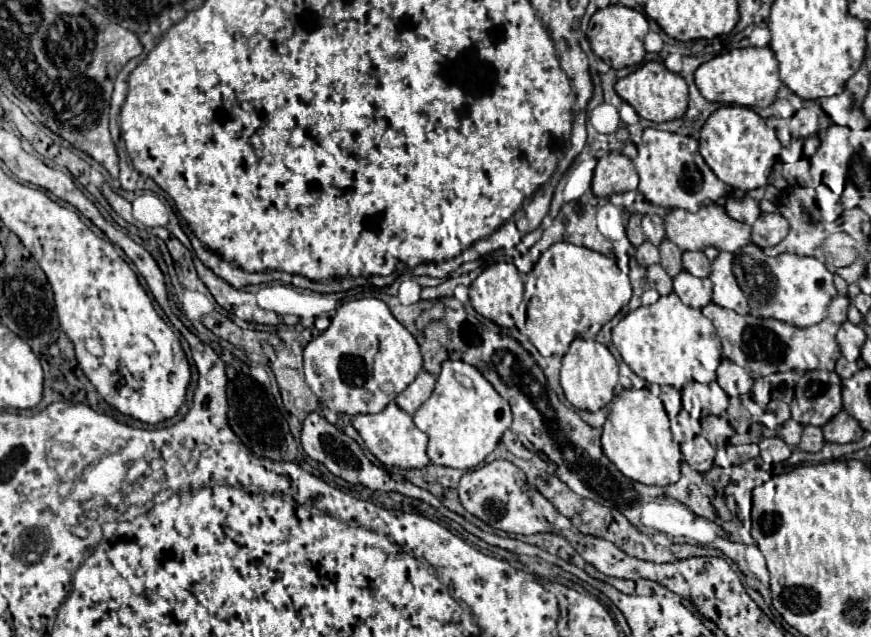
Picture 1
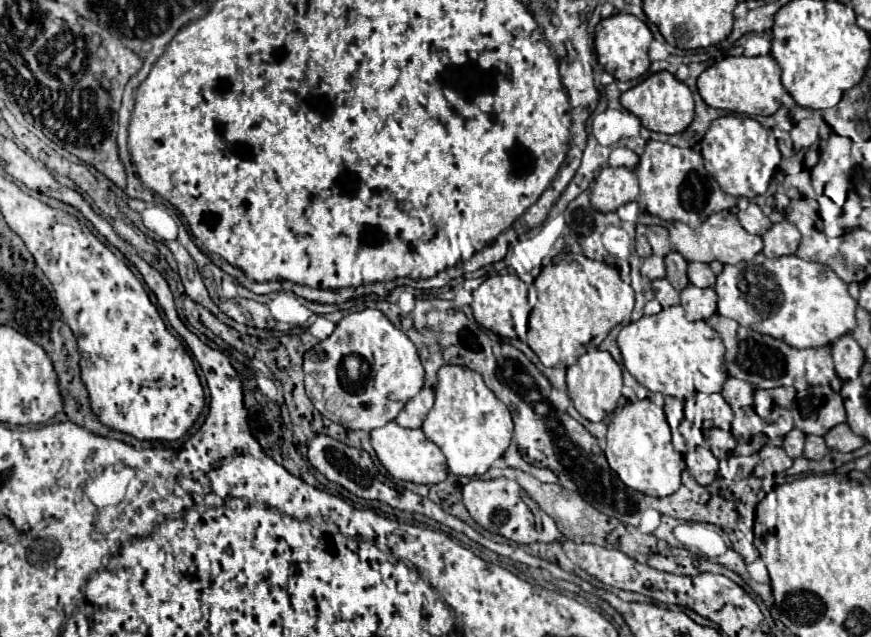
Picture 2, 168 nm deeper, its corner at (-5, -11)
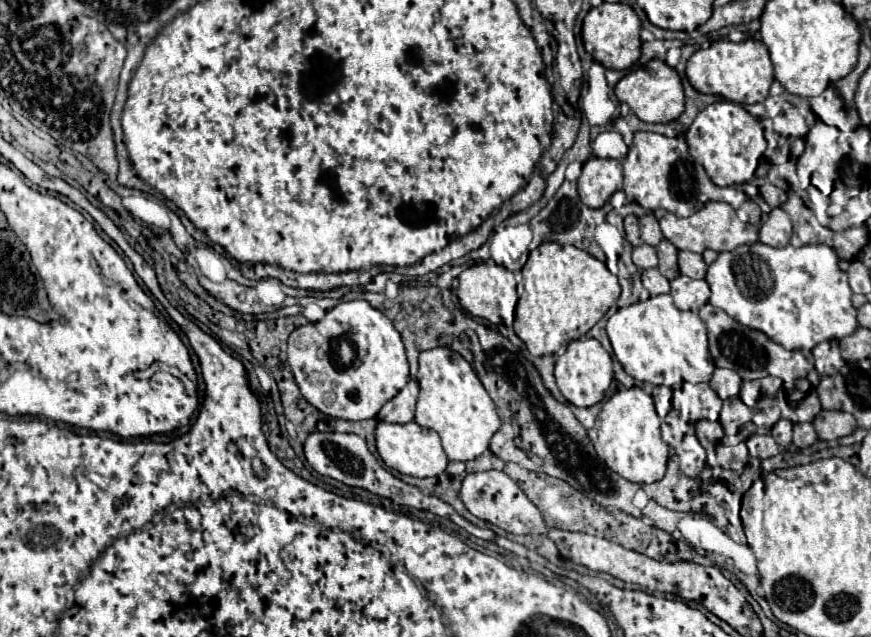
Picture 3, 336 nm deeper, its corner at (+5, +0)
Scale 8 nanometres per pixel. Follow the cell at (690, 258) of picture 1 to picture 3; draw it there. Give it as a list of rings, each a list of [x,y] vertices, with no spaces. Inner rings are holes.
[[[678,252],[678,266],[680,274],[690,278],[704,278],[706,276],[706,262],[702,260],[702,254],[696,252]]]

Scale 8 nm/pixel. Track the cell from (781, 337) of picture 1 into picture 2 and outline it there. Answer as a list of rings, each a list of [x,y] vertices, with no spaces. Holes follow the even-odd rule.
[[[712,315],[706,321],[724,341],[726,345],[726,369],[730,377],[750,381],[754,389],[772,389],[772,387],[786,387],[792,385],[796,389],[806,389],[808,385],[828,385],[836,373],[832,363],[830,347],[820,349],[794,349],[784,341],[778,341],[770,335],[756,333],[748,327],[740,327],[734,319],[726,319],[722,315]]]

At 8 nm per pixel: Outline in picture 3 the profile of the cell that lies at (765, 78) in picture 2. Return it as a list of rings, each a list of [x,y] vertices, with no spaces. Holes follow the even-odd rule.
[[[748,38],[738,44],[730,40],[718,40],[710,48],[694,52],[686,64],[686,76],[698,92],[716,94],[724,100],[738,104],[762,102],[774,82],[768,48],[754,38]]]

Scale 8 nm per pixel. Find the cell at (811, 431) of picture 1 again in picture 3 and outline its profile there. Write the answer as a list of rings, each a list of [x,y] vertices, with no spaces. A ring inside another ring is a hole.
[[[794,424],[794,446],[798,450],[804,450],[812,446],[818,440],[816,430],[812,424]]]

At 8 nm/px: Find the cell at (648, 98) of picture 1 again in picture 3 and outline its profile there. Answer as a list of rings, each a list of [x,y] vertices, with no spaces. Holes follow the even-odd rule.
[[[650,60],[648,64],[632,70],[616,84],[614,92],[616,98],[626,102],[642,122],[672,122],[684,112],[684,90],[680,76],[662,60]]]

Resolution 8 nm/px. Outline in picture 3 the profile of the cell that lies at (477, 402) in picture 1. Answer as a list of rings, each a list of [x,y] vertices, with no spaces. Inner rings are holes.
[[[442,346],[420,352],[418,384],[420,394],[414,420],[418,426],[436,430],[440,434],[444,452],[450,460],[468,462],[488,450],[490,438],[500,428],[496,404],[474,374],[472,366],[460,354]]]

